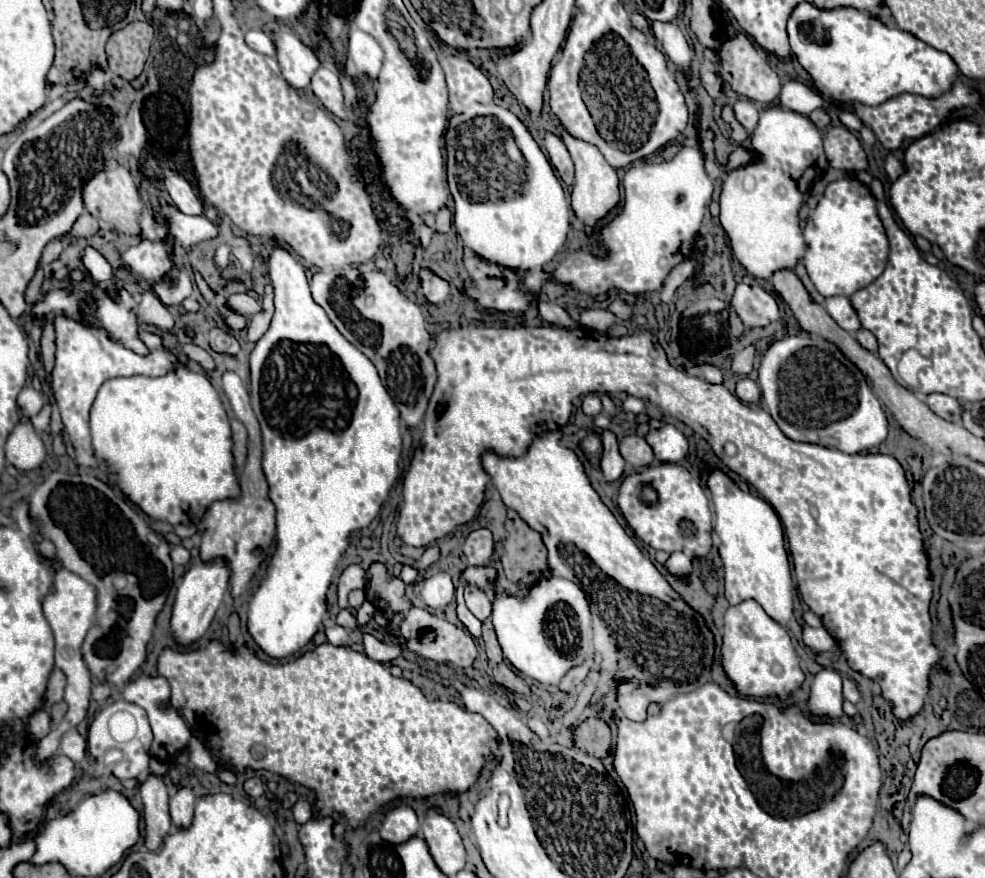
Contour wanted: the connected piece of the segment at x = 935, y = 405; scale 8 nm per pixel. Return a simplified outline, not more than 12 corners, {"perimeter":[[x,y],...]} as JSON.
{"perimeter":[[929,393],[927,405],[947,421],[961,423],[961,403],[943,393]]}

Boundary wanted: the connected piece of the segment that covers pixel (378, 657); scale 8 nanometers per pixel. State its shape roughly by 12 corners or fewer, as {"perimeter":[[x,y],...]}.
{"perimeter":[[363,633],[365,655],[388,663],[401,655],[401,647]]}

